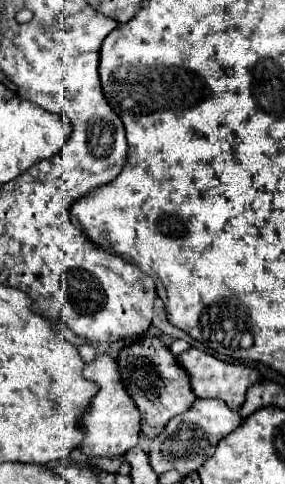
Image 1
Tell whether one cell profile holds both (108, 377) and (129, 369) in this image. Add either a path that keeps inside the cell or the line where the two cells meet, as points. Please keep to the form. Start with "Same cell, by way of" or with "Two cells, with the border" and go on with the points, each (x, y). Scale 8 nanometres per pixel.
Two cells, with the border (115, 356), (122, 383), (127, 389), (128, 395), (132, 398), (134, 405), (136, 405), (141, 413), (141, 432)

